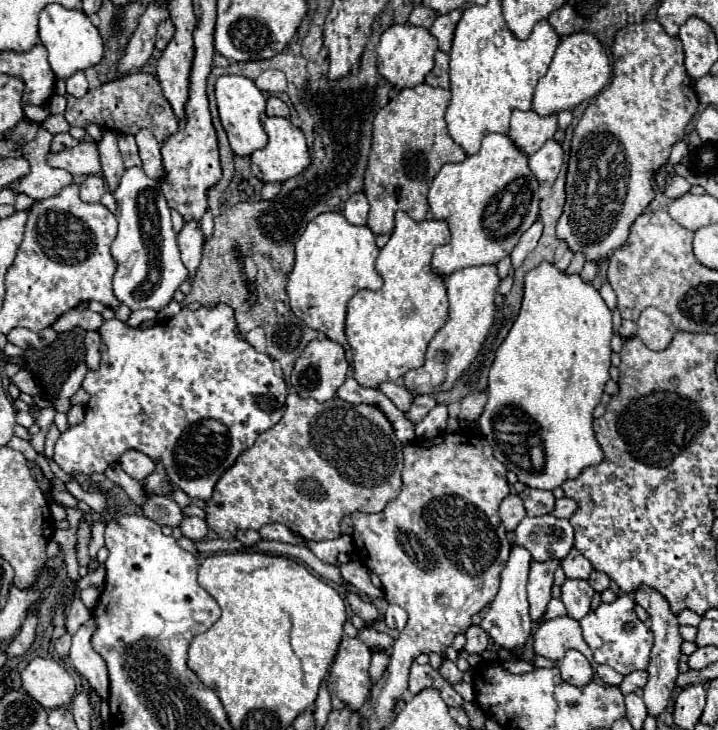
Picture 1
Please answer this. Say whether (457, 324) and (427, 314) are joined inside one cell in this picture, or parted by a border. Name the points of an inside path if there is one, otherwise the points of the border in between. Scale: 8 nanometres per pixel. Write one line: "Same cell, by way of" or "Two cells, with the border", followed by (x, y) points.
Two cells, with the border (400, 381), (408, 371), (419, 369), (424, 365), (425, 354), (430, 341), (449, 319), (449, 301), (445, 278)

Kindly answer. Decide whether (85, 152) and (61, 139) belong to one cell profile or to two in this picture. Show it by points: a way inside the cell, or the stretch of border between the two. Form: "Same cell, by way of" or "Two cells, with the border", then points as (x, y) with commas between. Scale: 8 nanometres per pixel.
Two cells, with the border (51, 152), (57, 153), (62, 149), (76, 146), (77, 142)

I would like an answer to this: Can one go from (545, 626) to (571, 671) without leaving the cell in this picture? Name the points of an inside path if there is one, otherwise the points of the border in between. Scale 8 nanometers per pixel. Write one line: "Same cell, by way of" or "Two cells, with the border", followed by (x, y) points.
Two cells, with the border (557, 662), (561, 661), (570, 649), (576, 649), (594, 667)

